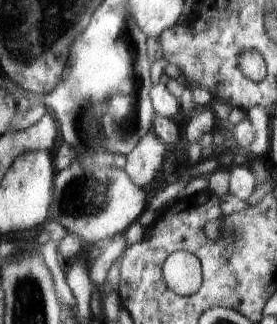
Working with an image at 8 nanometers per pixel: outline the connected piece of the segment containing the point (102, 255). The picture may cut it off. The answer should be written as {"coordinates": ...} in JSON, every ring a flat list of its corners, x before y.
{"coordinates":[[118,234,115,238,103,243,98,250,99,252,92,262,91,276,96,285,102,285,102,283,106,283,106,279,109,278,114,263,116,263,116,261,124,255,124,251,126,251,125,234]]}

